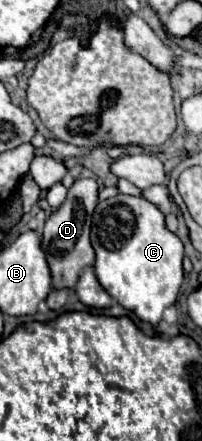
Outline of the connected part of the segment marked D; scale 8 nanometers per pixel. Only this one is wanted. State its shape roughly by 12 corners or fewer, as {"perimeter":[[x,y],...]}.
{"perimeter":[[79,178],[43,232],[53,286],[93,266],[99,182]]}

